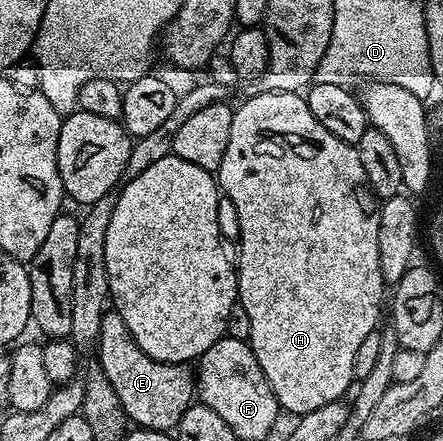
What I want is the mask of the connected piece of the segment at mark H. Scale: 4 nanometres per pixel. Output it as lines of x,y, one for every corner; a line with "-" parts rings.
265,92
258,94
252,98
243,98
240,101
240,106
237,105
233,110
233,128
229,128
229,144
225,144
225,156
219,165
217,174
217,181
219,183
220,191
231,201
231,206
235,209
235,218
239,221
239,258
237,254
237,273
239,275
239,297
237,299
238,305
245,308
245,312
249,315
253,332
249,339
251,344
251,351
253,356
257,356
257,364
261,364
261,372
265,372
265,380
269,380
269,388
273,388
273,396
277,396
279,401
280,411
286,412
287,410
292,416
300,414
308,414
313,412
313,408
325,408
325,404
330,402
338,402
347,393
352,381
356,379
353,372
353,359
357,353
357,347
365,341
365,336
376,333
379,322
379,313
384,313
385,310
385,294
383,298
383,289
385,283
381,276
381,256
377,256
377,228
379,227
379,208
380,203
377,201
374,192
371,191
371,185
367,183
365,176
365,168
361,168
361,156
358,149
352,143
345,140
337,140
337,136
333,136
333,132
328,132
326,128
321,128
321,124
317,124
317,116
313,116
313,112
309,112
309,104
306,97
302,93
290,94
289,92

